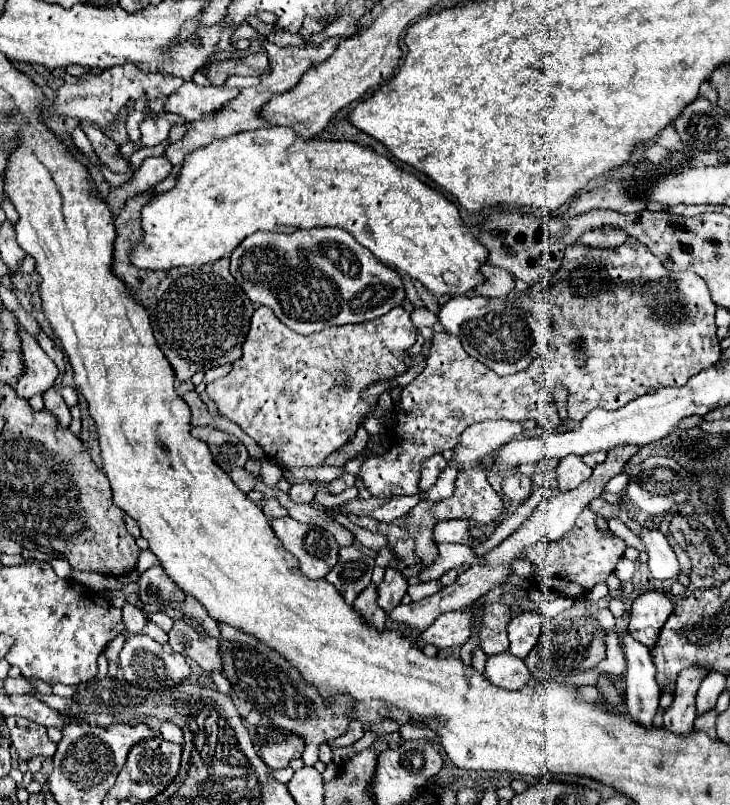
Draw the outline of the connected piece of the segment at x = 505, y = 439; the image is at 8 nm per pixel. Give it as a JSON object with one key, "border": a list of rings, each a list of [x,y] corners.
{"border":[[[483,421],[467,427],[455,451],[455,461],[459,465],[469,465],[481,457],[497,451],[501,445],[509,443],[515,435],[521,435],[523,427],[515,421]]]}

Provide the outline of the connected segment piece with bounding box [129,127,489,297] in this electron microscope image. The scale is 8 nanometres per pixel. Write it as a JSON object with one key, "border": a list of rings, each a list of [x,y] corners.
{"border":[[[265,127],[265,129],[257,129],[257,131],[245,131],[241,135],[231,135],[229,139],[217,139],[213,143],[209,143],[207,147],[199,147],[195,151],[191,151],[179,171],[177,177],[177,185],[157,197],[153,197],[141,213],[141,241],[137,245],[131,247],[129,251],[129,261],[133,267],[137,269],[145,269],[145,271],[169,271],[173,267],[185,267],[185,265],[205,265],[205,263],[213,263],[221,257],[229,257],[231,251],[237,249],[237,245],[257,233],[257,231],[275,231],[275,233],[293,233],[299,229],[313,229],[313,227],[341,227],[345,231],[349,231],[363,247],[367,247],[373,255],[377,255],[377,259],[381,259],[383,263],[387,263],[389,267],[393,267],[395,271],[399,271],[401,275],[407,275],[411,279],[417,279],[425,285],[425,289],[437,297],[441,295],[463,295],[463,293],[471,293],[475,291],[481,283],[485,283],[485,277],[481,275],[479,267],[487,263],[487,255],[489,251],[473,237],[473,233],[463,225],[457,207],[447,201],[439,191],[431,189],[429,185],[421,183],[415,175],[399,169],[395,163],[391,163],[387,157],[375,153],[369,147],[361,147],[357,143],[351,141],[321,141],[321,139],[297,139],[297,135],[293,135],[293,131],[289,127]]]}

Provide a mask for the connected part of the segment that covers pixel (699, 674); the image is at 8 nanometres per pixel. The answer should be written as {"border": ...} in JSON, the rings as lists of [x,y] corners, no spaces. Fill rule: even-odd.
{"border":[[[687,667],[679,673],[677,685],[675,685],[675,699],[671,707],[665,711],[665,719],[663,719],[665,729],[671,729],[675,733],[685,733],[685,735],[693,731],[693,721],[697,717],[695,695],[701,681],[709,673],[711,671],[707,667]]]}

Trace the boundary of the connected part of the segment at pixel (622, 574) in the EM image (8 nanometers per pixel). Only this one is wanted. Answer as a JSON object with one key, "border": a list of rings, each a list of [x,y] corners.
{"border":[[[623,557],[619,563],[617,563],[617,569],[615,569],[615,575],[621,579],[621,581],[629,581],[635,573],[635,563],[629,561],[627,557]]]}

